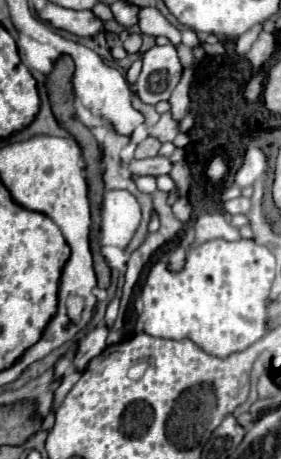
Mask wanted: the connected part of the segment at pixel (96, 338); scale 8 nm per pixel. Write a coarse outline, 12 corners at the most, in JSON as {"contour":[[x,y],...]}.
{"contour":[[94,327],[80,341],[74,367],[88,361],[104,351],[108,327]]}

